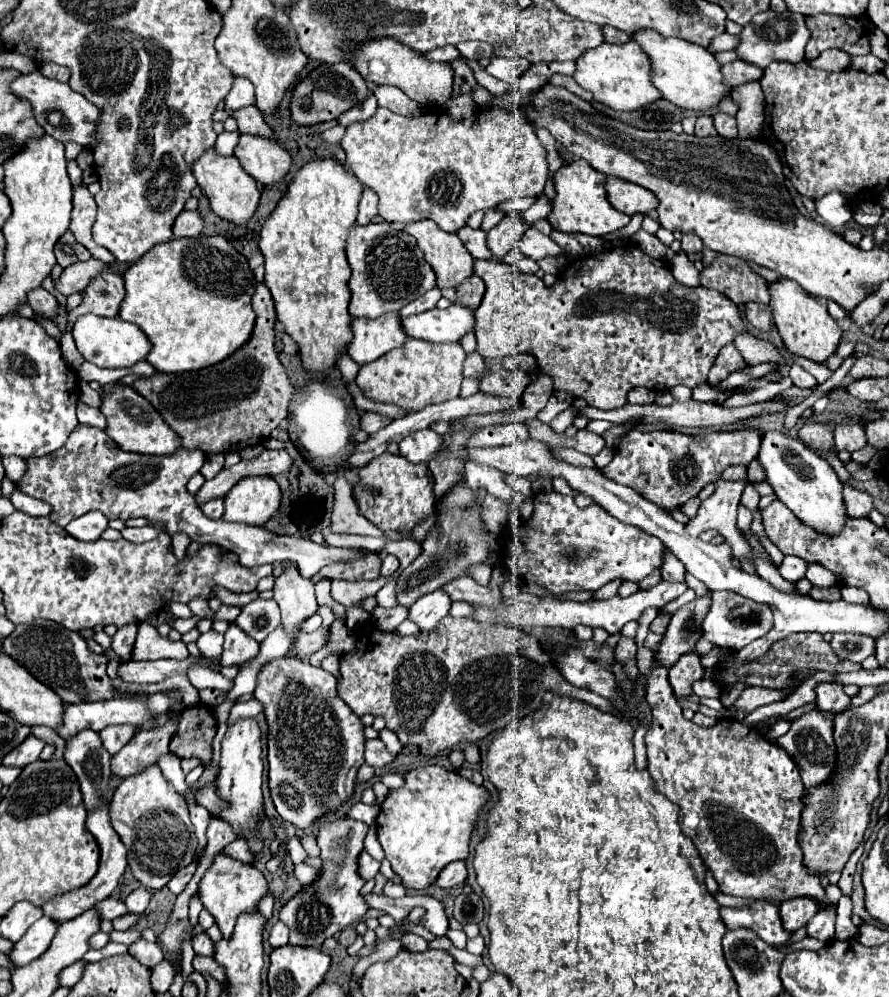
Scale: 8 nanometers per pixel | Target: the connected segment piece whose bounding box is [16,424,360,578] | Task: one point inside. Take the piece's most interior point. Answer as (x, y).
(89, 472)

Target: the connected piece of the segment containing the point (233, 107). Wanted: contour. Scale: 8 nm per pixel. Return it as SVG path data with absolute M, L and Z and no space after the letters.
M236 78L230 94L226 96L226 112L232 116L236 110L254 104L254 86L246 78Z

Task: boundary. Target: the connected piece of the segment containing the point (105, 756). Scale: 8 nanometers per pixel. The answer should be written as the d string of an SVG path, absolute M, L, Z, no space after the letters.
M82 730L72 740L66 740L64 760L76 772L86 810L94 810L94 806L102 806L100 802L106 800L110 806L114 790L110 790L110 754L102 746L98 732Z

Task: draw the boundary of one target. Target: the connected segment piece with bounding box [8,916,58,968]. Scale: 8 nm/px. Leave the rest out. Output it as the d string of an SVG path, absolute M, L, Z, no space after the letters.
M46 916L34 922L32 928L22 936L22 940L14 944L14 950L10 950L8 954L10 962L18 968L40 958L48 950L56 930L58 930L58 924Z

